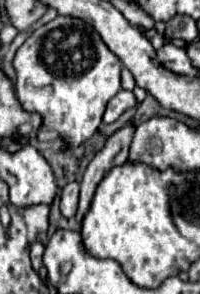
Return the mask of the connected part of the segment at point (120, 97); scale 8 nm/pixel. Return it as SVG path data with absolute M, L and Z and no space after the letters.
M121 90L117 96L113 96L113 98L109 100L107 112L105 112L105 116L103 116L103 122L105 122L105 124L113 124L125 110L135 108L135 106L137 106L135 94L129 92L129 90Z

